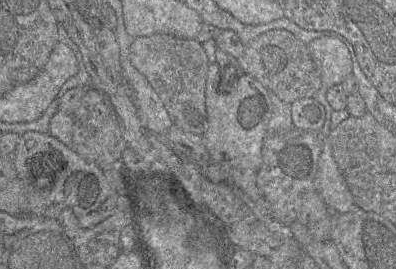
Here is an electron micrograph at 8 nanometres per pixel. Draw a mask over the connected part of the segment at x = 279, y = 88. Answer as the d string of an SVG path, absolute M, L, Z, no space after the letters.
M272 29L259 35L245 46L238 63L243 73L257 79L270 93L287 104L313 97L321 87L320 71L310 54L309 46L287 30Z

